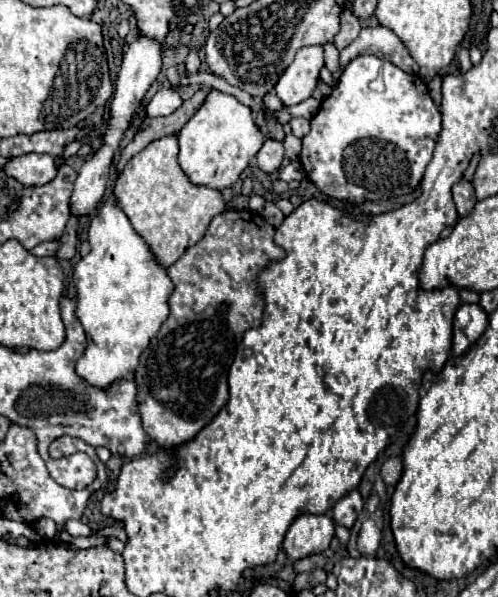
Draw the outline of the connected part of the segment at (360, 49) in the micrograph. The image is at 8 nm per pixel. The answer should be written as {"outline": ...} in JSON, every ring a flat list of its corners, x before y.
{"outline":[[383,25,361,29,359,37,341,51,341,69,333,77,339,79,343,67,353,57,359,57,359,55,385,57,387,61,393,61,397,67,405,69,407,73,417,73,419,71,419,65,415,63,415,59,407,51,407,47,401,43,401,39,389,27,383,27]]}

